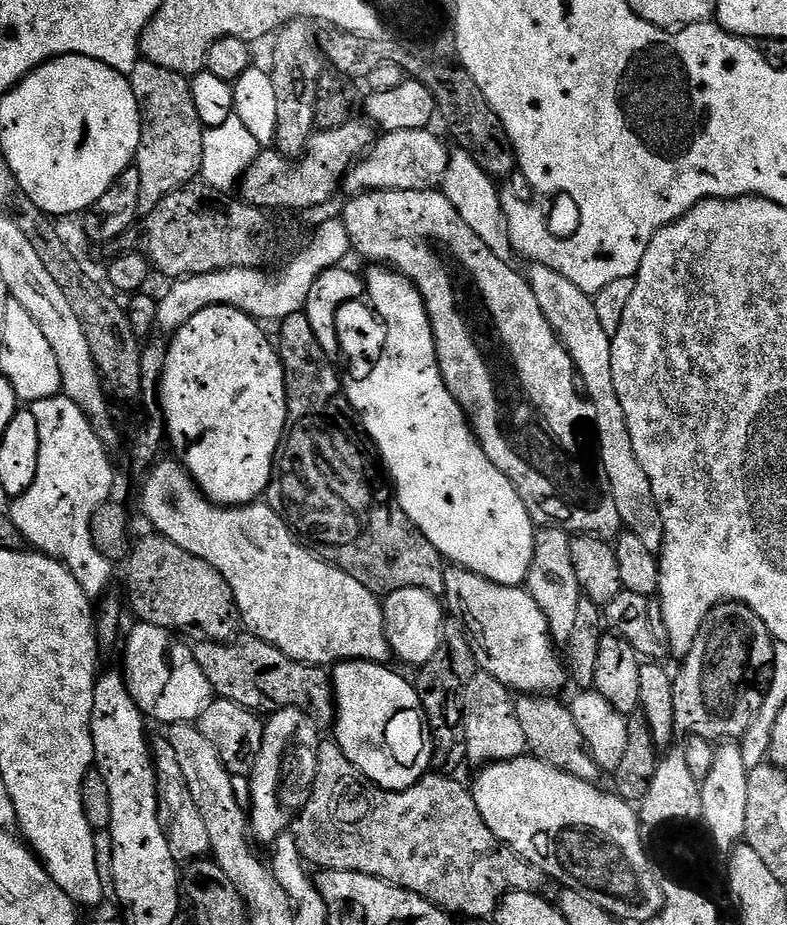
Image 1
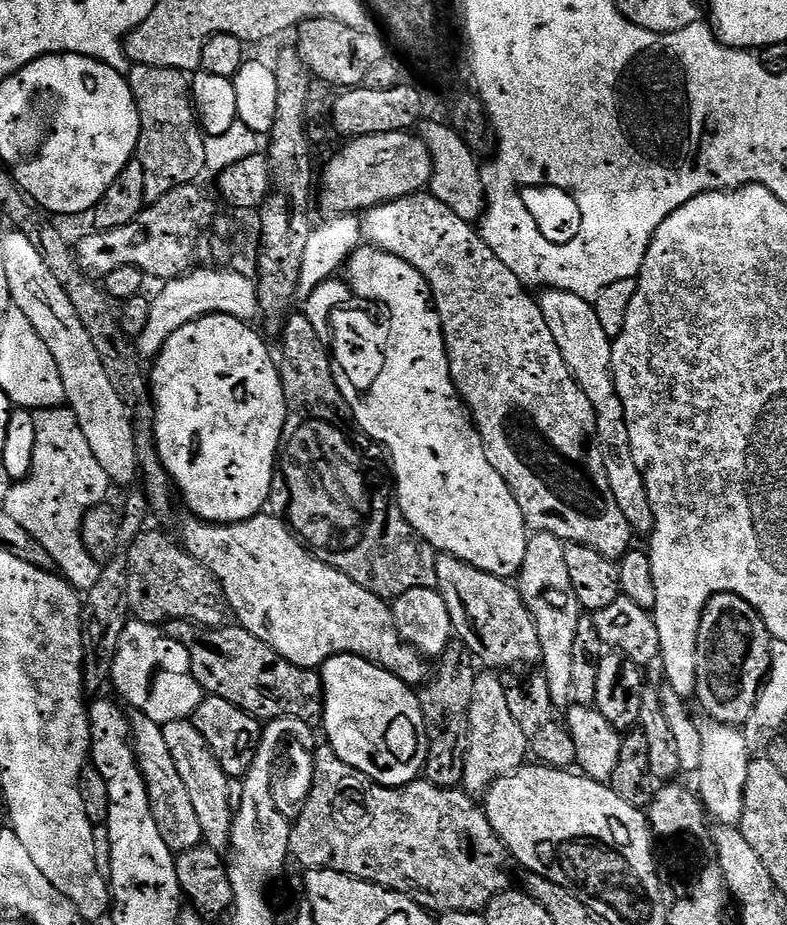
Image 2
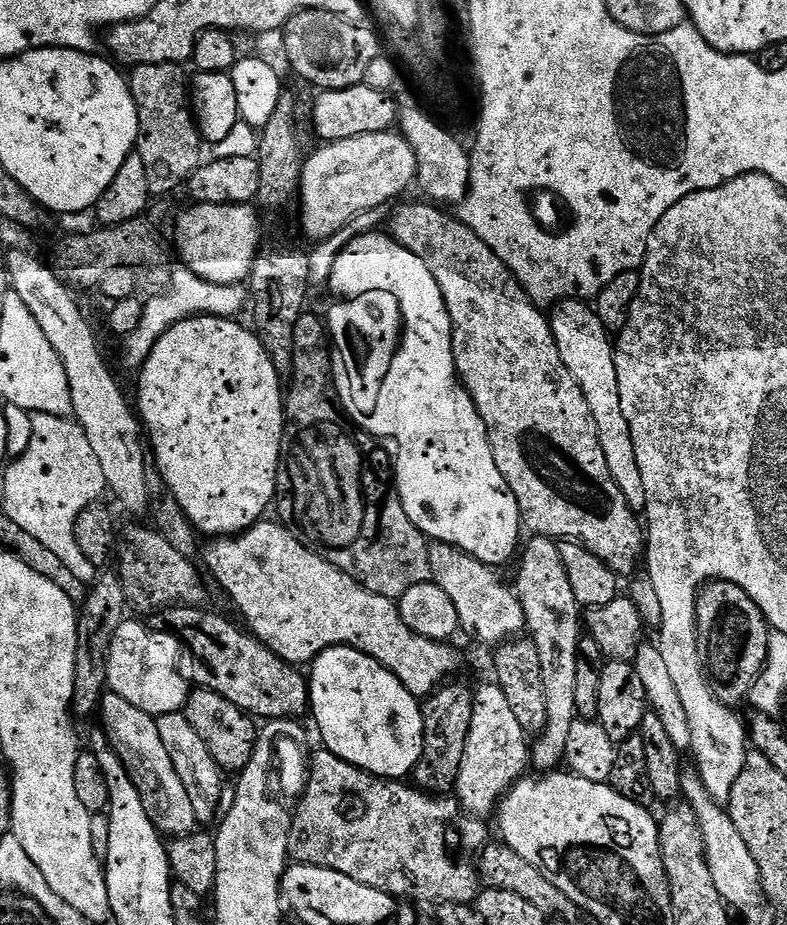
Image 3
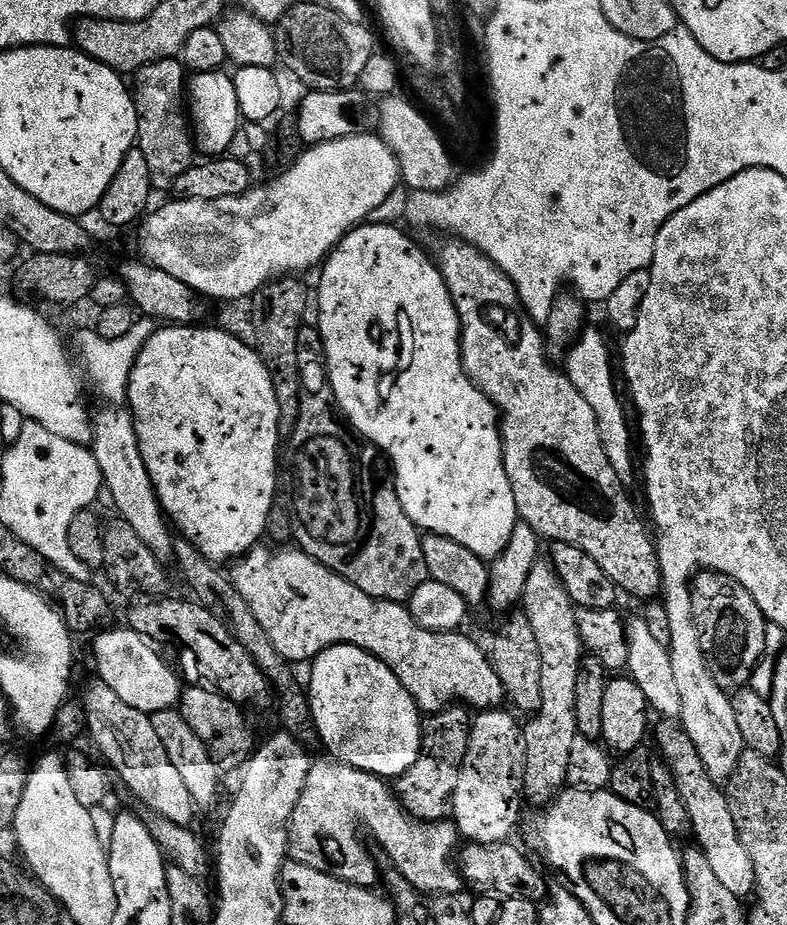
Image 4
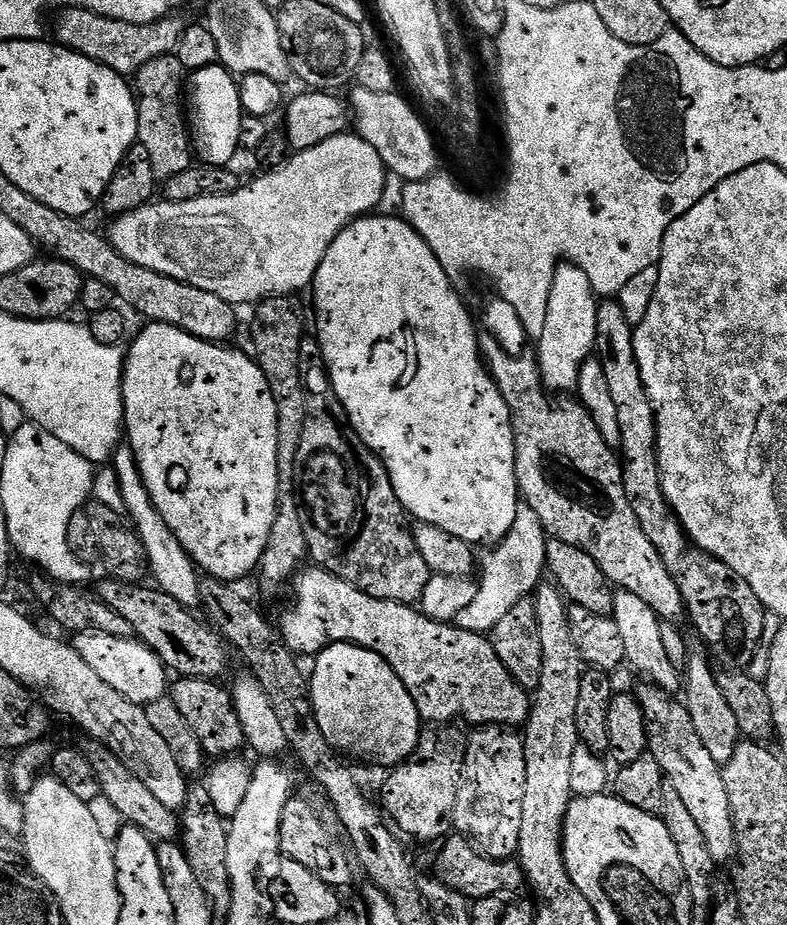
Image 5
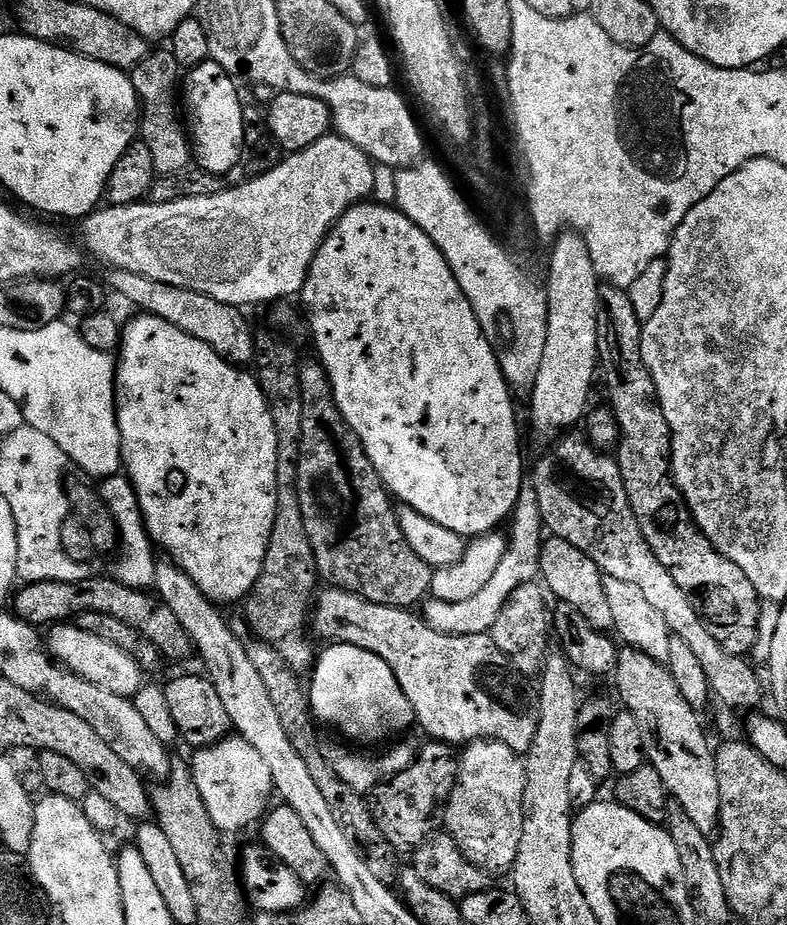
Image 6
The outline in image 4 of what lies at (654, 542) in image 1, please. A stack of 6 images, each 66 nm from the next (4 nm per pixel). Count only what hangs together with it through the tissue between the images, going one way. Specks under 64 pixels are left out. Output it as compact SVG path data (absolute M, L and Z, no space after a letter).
M585 327L576 336L574 343L567 349L568 368L566 375L569 382L586 398L590 410L594 410L594 418L598 418L599 437L602 438L602 450L606 450L606 458L610 458L610 466L614 466L614 474L626 486L632 486L638 480L638 460L632 457L632 440L634 444L634 428L628 425L628 416L624 413L624 404L620 401L620 392L616 389L616 376L612 373L612 352L608 349L608 340L596 328Z

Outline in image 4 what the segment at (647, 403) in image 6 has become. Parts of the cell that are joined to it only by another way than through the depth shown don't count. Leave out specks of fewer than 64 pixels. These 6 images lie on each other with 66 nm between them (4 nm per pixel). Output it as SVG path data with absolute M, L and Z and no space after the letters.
M699 571L691 581L692 617L700 632L700 651L706 661L706 671L725 690L748 686L751 676L766 650L768 621L763 610L754 602L750 590L734 578L721 572Z

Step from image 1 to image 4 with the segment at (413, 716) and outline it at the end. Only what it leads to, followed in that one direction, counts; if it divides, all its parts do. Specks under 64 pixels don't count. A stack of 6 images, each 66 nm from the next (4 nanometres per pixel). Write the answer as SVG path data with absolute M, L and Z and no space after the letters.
M336 644L311 661L310 668L312 677L306 685L306 695L311 708L311 723L321 742L328 747L329 757L338 758L341 764L349 764L352 768L381 778L398 777L414 766L420 757L422 713L402 682L398 682L396 675L381 660L358 646Z

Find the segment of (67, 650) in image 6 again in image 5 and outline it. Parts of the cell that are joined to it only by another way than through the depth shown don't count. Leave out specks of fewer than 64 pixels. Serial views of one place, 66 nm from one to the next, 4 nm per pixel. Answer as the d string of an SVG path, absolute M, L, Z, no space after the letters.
M90 632L87 636L76 636L74 647L90 666L90 670L98 673L102 682L114 686L114 690L118 690L118 694L122 694L122 698L130 702L146 706L169 691L169 669L165 668L164 663L148 647L135 638L114 638L101 632Z

